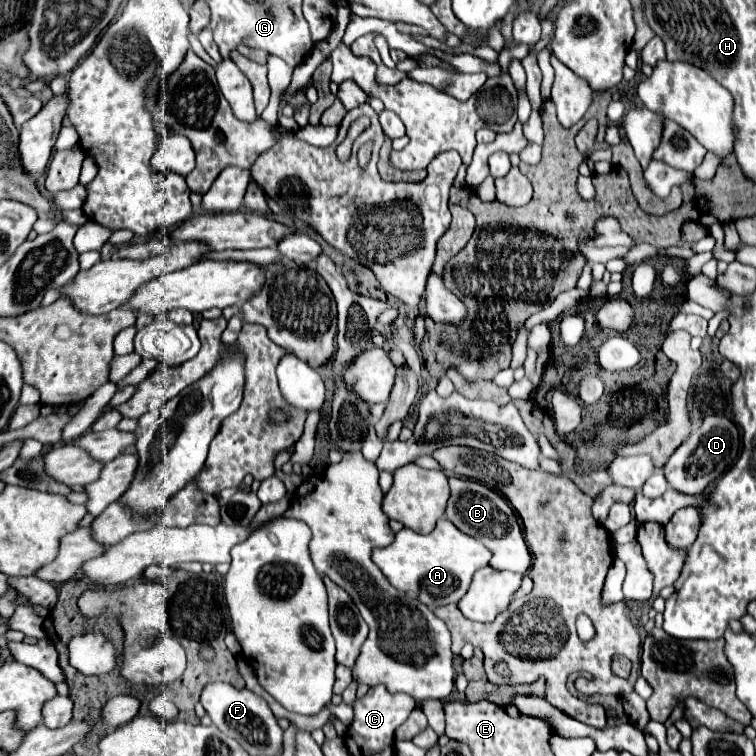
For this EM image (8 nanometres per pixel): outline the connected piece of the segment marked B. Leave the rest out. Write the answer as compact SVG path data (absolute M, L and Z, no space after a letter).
M450 477L450 489L452 489L452 495L448 499L446 517L460 531L478 539L480 543L484 543L494 553L492 559L490 559L490 565L494 569L506 569L506 571L526 575L530 571L530 565L532 565L534 557L528 551L524 533L518 525L518 517L516 517L514 509L510 507L510 503L498 491L488 489L484 483L472 481L472 479Z

